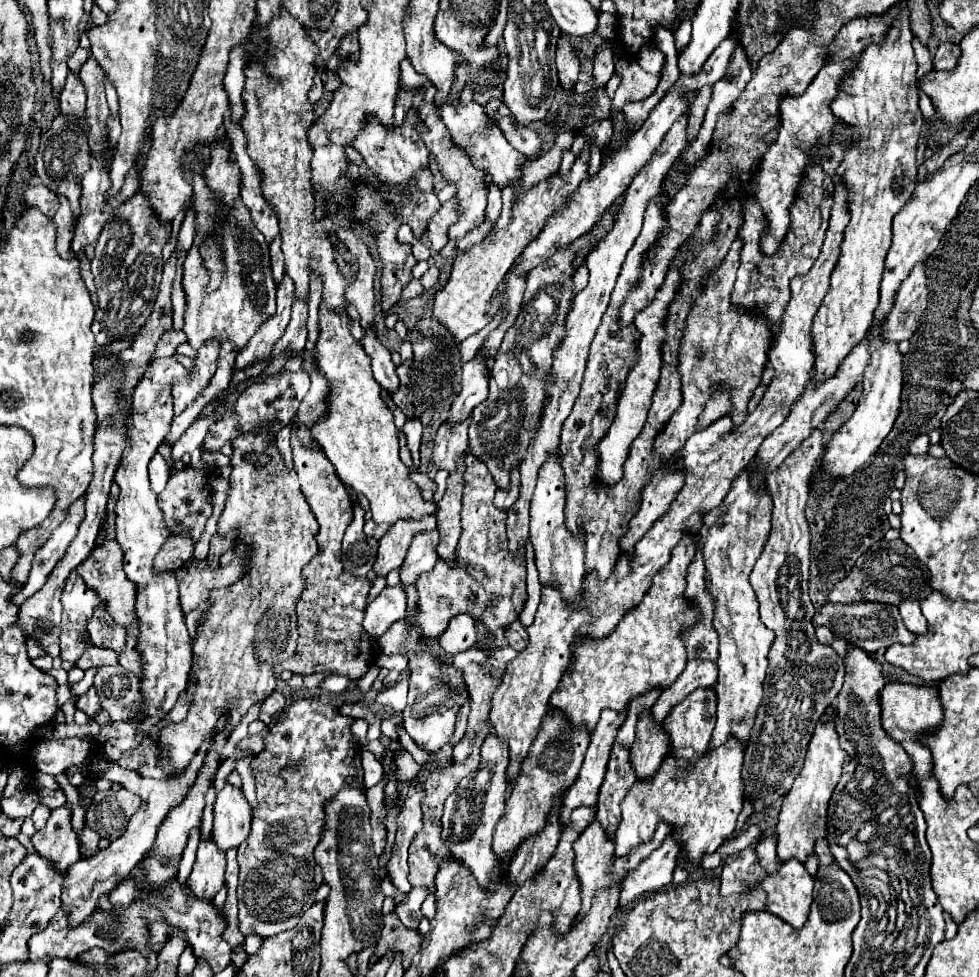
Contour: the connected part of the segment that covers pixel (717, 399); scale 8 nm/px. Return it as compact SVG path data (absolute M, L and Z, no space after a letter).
M723 389L723 391L717 391L717 393L713 395L713 399L705 405L705 409L703 409L703 411L705 411L705 413L701 413L701 415L699 415L697 431L701 431L701 429L709 427L715 419L719 419L719 417L727 415L727 411L729 411L729 413L733 411L731 395L729 395L725 389Z

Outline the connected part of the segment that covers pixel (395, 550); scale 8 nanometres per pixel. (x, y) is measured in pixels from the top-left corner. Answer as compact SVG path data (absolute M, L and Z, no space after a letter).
M435 515L413 519L413 523L407 521L407 519L395 521L389 527L389 531L379 539L379 553L377 553L377 561L373 565L375 575L385 577L391 569L399 569L403 559L405 559L405 553L411 545L413 533L431 531L435 527L437 527Z

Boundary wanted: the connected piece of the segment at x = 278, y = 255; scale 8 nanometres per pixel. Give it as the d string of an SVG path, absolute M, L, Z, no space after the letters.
M277 237L271 243L271 269L273 269L273 281L275 285L281 283L285 267L283 267L283 253L281 253L281 237Z

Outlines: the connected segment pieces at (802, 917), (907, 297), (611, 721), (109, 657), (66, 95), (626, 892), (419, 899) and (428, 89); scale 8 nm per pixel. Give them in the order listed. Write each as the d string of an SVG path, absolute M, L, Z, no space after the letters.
M785 861L775 873L759 881L767 893L767 911L801 929L807 921L813 901L813 877L805 871L801 861Z
M919 261L895 295L895 307L887 315L887 321L883 321L883 337L889 341L909 339L917 331L919 319L927 307L927 295L925 261Z
M629 705L621 711L621 713L613 713L613 711L603 711L601 713L601 719L599 723L595 725L595 729L591 731L591 743L589 743L589 749L585 753L585 761L583 761L583 767L579 771L579 777L575 781L575 785L569 787L569 791L565 793L563 797L563 811L561 811L561 825L565 827L567 825L567 817L571 815L571 811L579 805L597 805L597 793L599 793L599 787L603 783L603 777L605 777L605 767L607 767L607 759L609 759L609 753L611 753L611 745L615 743L615 737L617 737L617 731L619 727L623 725L625 717L627 717L627 709Z
M91 647L85 649L79 661L75 661L75 667L79 669L89 669L89 667L103 667L103 665L119 665L117 663L117 653L111 649L101 649L101 647Z
M73 73L67 75L67 85L65 85L63 93L59 95L59 109L61 109L63 115L71 115L71 117L77 117L77 119L81 119L83 113L85 113L83 83Z
M667 835L663 845L645 857L637 869L629 871L621 883L621 907L629 905L633 899L647 895L647 891L659 891L673 879L673 869L677 863L677 853L681 843L673 835Z
M415 887L397 907L395 913L399 917L399 921L409 927L409 929L417 929L419 919L421 919L421 903L425 901L425 897L429 895L427 887Z
M407 59L401 63L401 81L409 89L423 89L425 91L425 101L433 101L431 97L435 95L435 89L431 85L431 81L427 81L427 77L415 73L415 69L411 69L411 63Z

